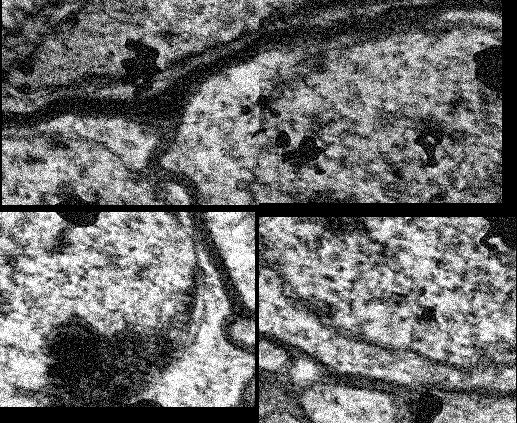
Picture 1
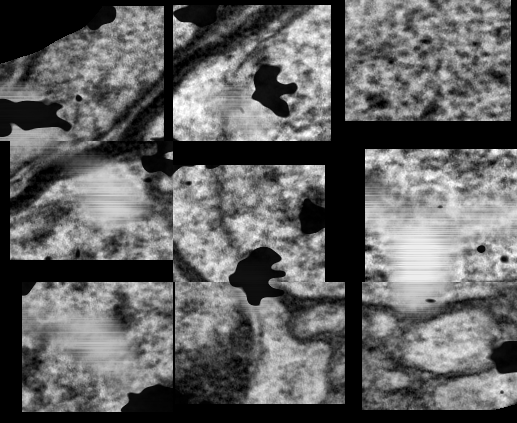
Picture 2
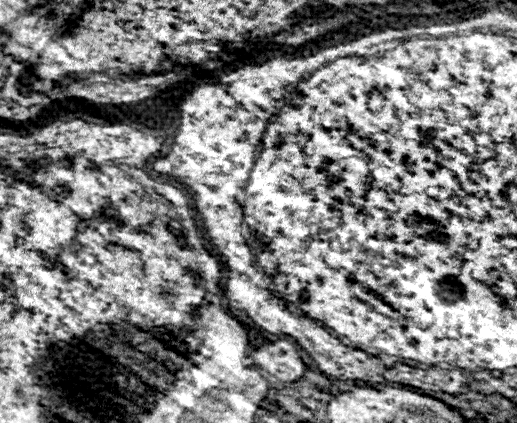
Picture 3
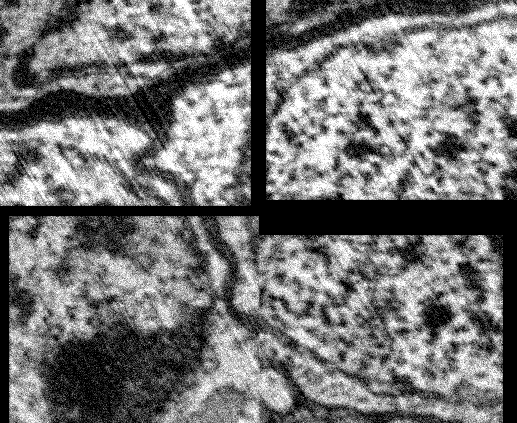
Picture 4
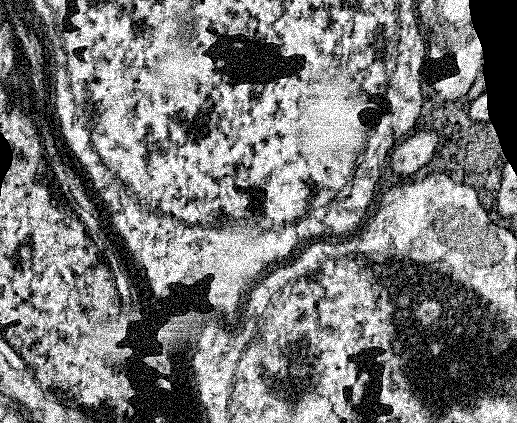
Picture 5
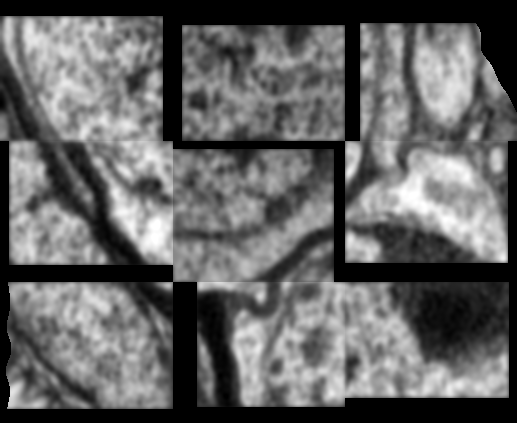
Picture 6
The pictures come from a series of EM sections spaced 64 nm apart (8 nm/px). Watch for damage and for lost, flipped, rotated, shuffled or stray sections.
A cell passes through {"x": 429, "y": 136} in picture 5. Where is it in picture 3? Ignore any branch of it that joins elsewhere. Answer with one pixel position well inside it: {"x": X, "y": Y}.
{"x": 281, "y": 359}

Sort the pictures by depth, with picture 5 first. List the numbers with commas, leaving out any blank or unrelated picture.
5, 4, 3, 6, 2, 1

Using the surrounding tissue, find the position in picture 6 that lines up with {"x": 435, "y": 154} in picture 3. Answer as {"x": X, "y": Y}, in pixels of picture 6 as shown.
{"x": 151, "y": 70}

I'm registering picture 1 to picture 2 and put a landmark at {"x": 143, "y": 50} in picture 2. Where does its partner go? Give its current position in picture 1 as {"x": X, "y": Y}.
{"x": 226, "y": 9}

